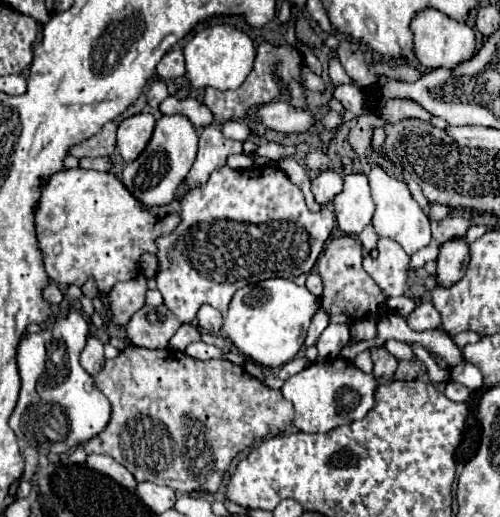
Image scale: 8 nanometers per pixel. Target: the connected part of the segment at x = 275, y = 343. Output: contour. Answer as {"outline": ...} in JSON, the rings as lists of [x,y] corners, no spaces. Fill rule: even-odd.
{"outline":[[[266,279],[256,285],[238,289],[230,301],[224,317],[222,333],[238,347],[240,353],[254,359],[264,367],[282,367],[300,351],[304,343],[304,329],[310,327],[312,315],[318,311],[320,301],[306,287],[298,287],[290,279]]]}

